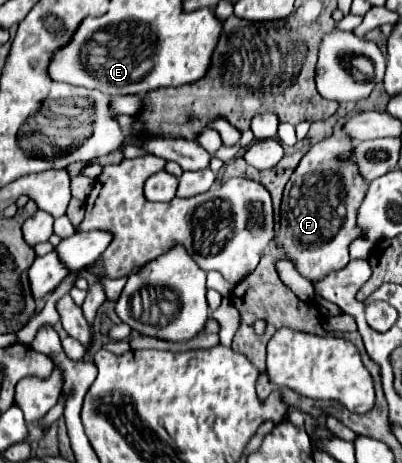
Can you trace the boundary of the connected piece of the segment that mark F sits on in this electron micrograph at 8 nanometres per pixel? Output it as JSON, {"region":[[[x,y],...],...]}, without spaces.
{"region":[[[332,135],[312,145],[284,187],[280,203],[280,231],[272,243],[280,243],[296,271],[312,283],[324,279],[324,275],[332,271],[344,269],[350,261],[348,245],[352,239],[360,237],[356,209],[368,183],[358,175],[356,165],[340,163],[336,159],[338,155],[350,153],[352,147],[354,143],[346,135]]]}

